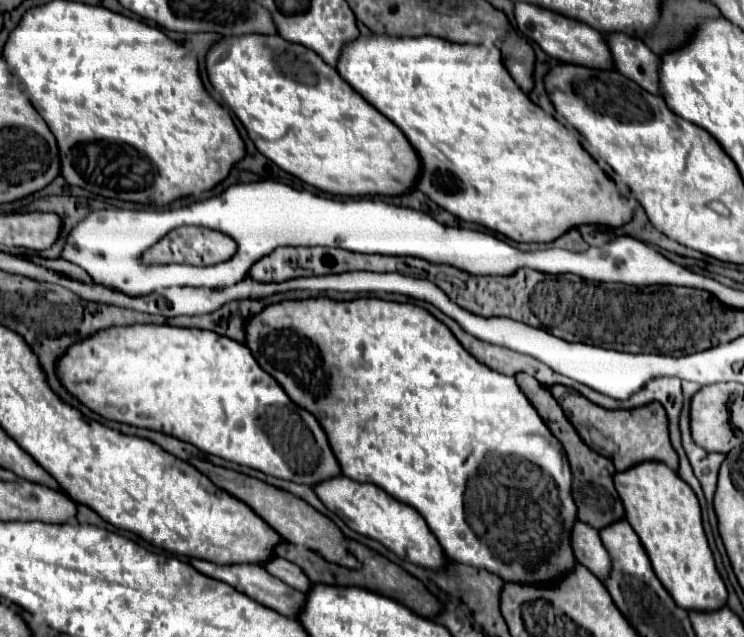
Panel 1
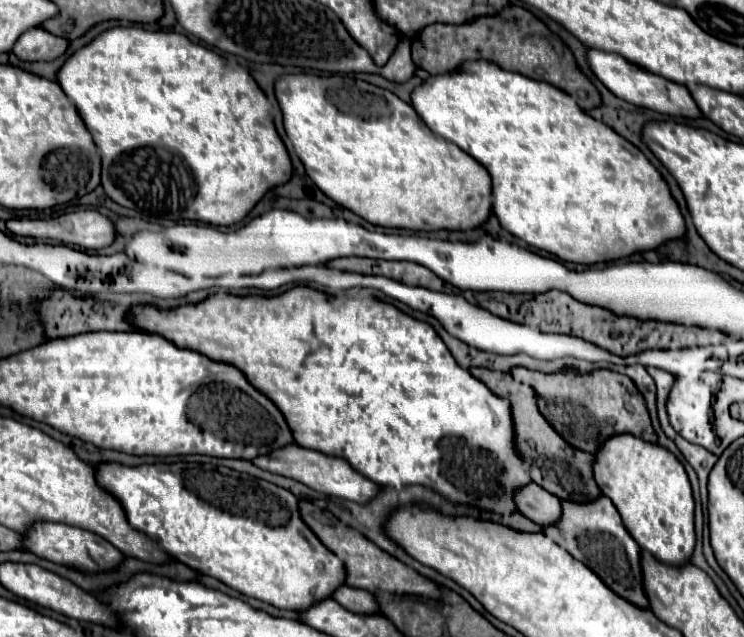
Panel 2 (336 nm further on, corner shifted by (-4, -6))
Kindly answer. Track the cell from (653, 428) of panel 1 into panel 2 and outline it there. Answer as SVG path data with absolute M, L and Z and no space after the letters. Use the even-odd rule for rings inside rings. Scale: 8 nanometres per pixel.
M513 367L511 375L513 379L533 387L535 397L537 397L537 407L547 419L547 423L569 445L581 451L597 453L599 447L605 443L605 439L619 435L619 433L631 433L635 437L641 437L643 441L657 443L643 397L639 395L635 383L627 379L627 375L607 371L607 369L593 371L587 375L565 369L559 373L547 375L547 373L531 371L525 367Z

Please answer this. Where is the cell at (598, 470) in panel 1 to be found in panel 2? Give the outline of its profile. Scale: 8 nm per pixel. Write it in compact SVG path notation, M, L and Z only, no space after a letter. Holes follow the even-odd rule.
M471 367L469 373L473 377L477 377L479 381L483 381L497 397L509 401L513 431L515 431L515 437L513 437L515 451L523 459L533 483L541 485L543 489L547 489L549 493L553 493L559 499L591 501L595 497L599 497L601 491L593 479L593 455L571 447L569 443L563 441L561 435L557 435L553 431L553 427L539 413L537 403L535 403L535 391L531 391L531 387L513 381L513 377L509 373L491 371L485 367Z

